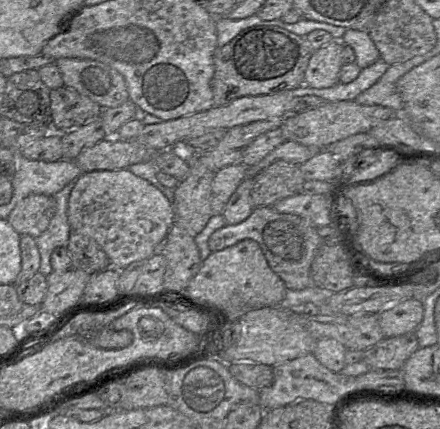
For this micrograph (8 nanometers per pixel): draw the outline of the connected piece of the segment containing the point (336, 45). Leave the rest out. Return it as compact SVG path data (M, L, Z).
M332 40L312 52L304 84L312 88L329 88L339 82L342 64L342 42Z

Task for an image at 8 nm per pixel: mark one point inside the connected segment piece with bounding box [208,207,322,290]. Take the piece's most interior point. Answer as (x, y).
(289, 242)

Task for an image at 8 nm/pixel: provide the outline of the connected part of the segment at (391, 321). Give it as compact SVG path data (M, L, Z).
M423 299L403 300L380 312L378 322L385 338L413 333L423 319Z

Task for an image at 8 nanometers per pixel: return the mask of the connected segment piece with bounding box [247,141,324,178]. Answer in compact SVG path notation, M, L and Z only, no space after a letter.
M284 141L273 149L267 156L253 167L247 167L247 177L260 173L263 169L277 160L284 160L296 165L301 165L311 159L321 150L315 146L306 146L295 141Z

